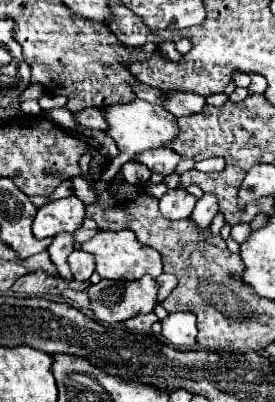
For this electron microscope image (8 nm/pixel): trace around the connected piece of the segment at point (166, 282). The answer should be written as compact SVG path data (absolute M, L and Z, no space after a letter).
M162 273L158 279L158 285L160 285L160 289L158 289L158 301L162 301L162 299L166 299L168 295L170 295L170 291L178 285L178 281L176 281L176 275L168 275L168 273Z

